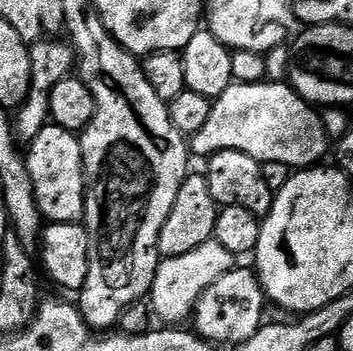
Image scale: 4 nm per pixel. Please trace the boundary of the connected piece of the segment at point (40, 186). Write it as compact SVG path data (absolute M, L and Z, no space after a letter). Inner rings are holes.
M50 124L46 128L42 128L42 132L38 132L38 136L34 136L32 142L27 143L26 157L28 167L30 168L30 180L34 180L34 196L36 197L37 206L43 214L43 217L48 222L80 222L84 216L84 161L82 160L82 148L80 147L79 137L73 131L55 124Z

